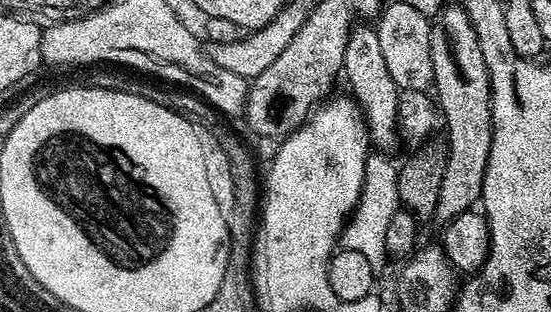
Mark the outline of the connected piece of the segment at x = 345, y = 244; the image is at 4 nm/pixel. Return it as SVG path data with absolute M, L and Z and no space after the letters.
M377 153L367 155L361 196L353 213L343 225L340 235L341 247L348 251L359 252L367 258L368 264L371 264L376 272L381 271L384 264L387 265L388 259L384 248L385 233L389 221L401 205L397 165L394 166Z

